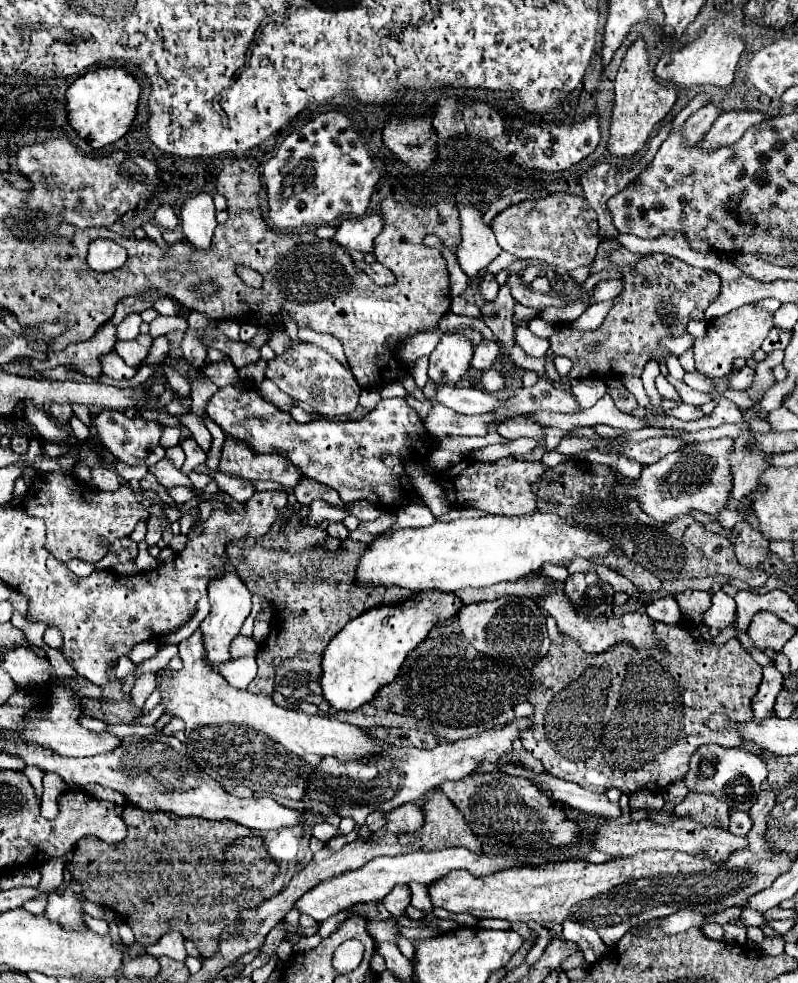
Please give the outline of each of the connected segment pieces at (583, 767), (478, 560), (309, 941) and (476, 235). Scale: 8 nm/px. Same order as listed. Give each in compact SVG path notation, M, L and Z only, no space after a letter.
M655 623L655 637L659 635L659 639L667 645L667 653L655 653L655 651L637 651L631 649L629 645L617 645L615 649L611 649L611 653L603 653L599 657L595 655L587 655L579 649L579 645L575 645L575 641L571 641L571 637L565 637L563 645L551 645L547 657L543 657L543 661L539 661L533 669L531 669L531 679L533 679L533 687L529 691L529 701L535 705L535 729L527 729L527 733L523 733L521 743L523 747L543 763L543 767L547 769L547 773L551 773L553 777L565 779L565 781L573 781L577 785L581 785L583 789L595 791L595 793L605 793L611 787L617 787L619 791L623 791L625 795L631 795L639 789L647 789L647 791L661 791L667 785L679 781L685 777L687 773L687 765L691 755L707 743L715 743L721 747L739 747L739 733L731 733L731 729L727 729L727 733L715 733L709 729L703 729L703 721L707 721L707 717L711 717L711 713L727 713L727 717L735 719L735 721L749 721L753 717L753 709L751 709L751 697L757 693L757 687L761 683L761 667L753 661L753 657L741 647L741 643L737 639L731 639L727 645L723 647L715 647L711 643L705 641L697 641L691 637L689 629L685 625L663 625L663 623Z
M533 513L523 517L505 517L505 515L485 515L477 519L455 519L449 523L435 521L429 527L421 529L399 529L393 535L379 535L373 543L361 553L357 565L357 585L363 587L405 587L411 591L439 589L445 593L453 593L465 587L489 587L503 581L517 581L531 573L543 569L545 563L567 567L575 557L583 557L587 561L595 557L611 555L617 545L609 539L599 537L597 531L577 523L575 519L561 519L555 513Z
M319 935L301 937L301 939L293 945L293 951L297 951L297 953L301 953L301 951L311 951L311 949L315 949L319 943L321 943L321 937L319 937Z
M461 205L461 245L459 265L471 283L477 283L487 265L501 253L493 231L483 223L481 213L473 207Z

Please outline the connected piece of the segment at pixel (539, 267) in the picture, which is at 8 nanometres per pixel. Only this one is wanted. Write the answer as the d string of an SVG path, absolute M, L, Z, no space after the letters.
M515 261L511 267L509 267L511 275L507 279L509 287L511 287L511 295L525 307L533 307L537 311L543 311L547 307L565 307L569 305L571 301L581 301L585 305L591 305L591 297L595 293L595 287L591 291L585 291L583 289L583 283L577 283L569 271L561 269L561 267L555 267L555 271L551 271L549 265L545 263L539 263L539 261Z

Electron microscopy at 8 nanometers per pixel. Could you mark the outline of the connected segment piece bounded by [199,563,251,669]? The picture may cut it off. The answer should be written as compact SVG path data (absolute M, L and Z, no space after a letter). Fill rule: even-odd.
M227 563L223 577L209 585L209 603L211 603L211 613L205 617L205 621L201 623L199 629L203 633L205 659L213 669L217 669L219 665L223 665L231 659L231 655L229 655L231 641L239 635L245 619L251 613L251 593L243 585L243 581L239 581L239 575L235 573L235 569L231 569L231 563Z

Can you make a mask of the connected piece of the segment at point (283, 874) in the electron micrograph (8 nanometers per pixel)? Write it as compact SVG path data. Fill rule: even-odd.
M125 805L123 821L127 823L123 845L109 845L97 837L81 839L73 851L69 873L83 887L87 901L115 911L133 929L139 945L155 945L167 931L179 931L197 945L203 957L211 957L219 945L219 933L227 925L239 925L235 911L273 897L311 861L301 827L267 833L247 829L231 845L219 845L219 841L195 837L195 823L201 823L201 817L147 813Z

